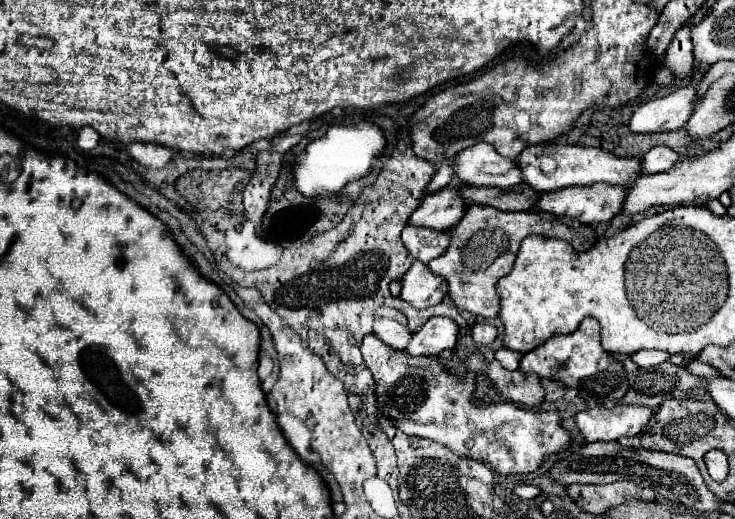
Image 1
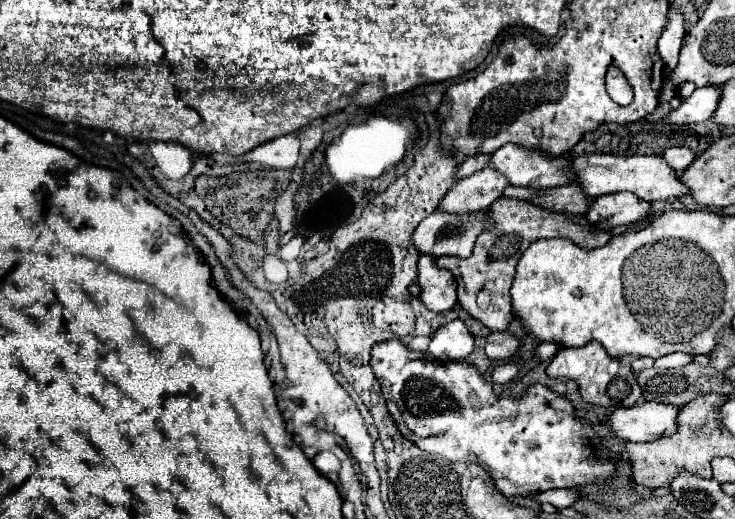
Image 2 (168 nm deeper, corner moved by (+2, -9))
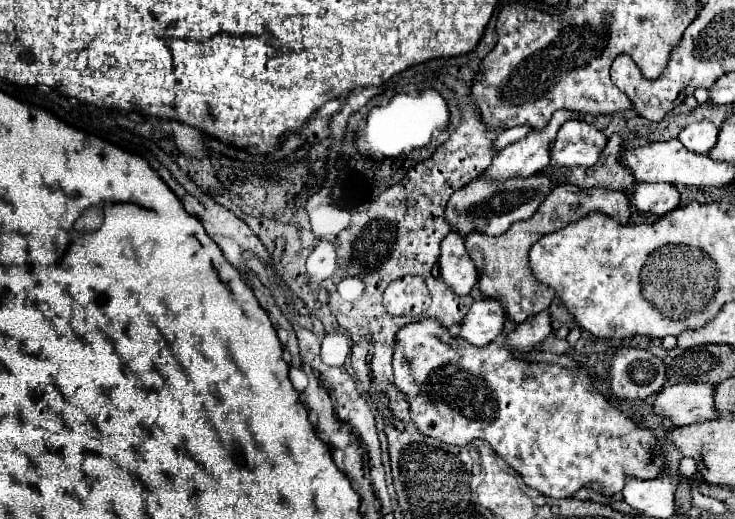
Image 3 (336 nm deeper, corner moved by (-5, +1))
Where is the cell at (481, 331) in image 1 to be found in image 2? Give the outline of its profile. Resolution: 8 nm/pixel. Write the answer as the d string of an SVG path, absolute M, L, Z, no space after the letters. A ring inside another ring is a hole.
M491 332L487 336L487 344L485 344L485 354L491 360L507 360L511 358L519 348L519 340L515 336L511 336L509 332Z

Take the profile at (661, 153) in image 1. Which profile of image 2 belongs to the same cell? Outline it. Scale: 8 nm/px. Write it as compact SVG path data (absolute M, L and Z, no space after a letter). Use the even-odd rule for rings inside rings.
M667 148L663 154L663 160L669 164L669 168L673 168L673 172L681 174L695 158L695 154L689 148Z

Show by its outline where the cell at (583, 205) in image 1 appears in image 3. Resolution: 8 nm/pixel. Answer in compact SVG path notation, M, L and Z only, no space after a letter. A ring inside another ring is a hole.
M660 182L660 184L638 184L632 194L632 204L642 214L664 216L680 206L680 192L676 186Z

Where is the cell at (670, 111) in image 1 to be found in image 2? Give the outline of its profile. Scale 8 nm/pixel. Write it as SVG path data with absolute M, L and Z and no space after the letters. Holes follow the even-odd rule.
M697 88L689 98L681 100L681 106L671 110L661 122L665 124L695 124L695 122L705 122L713 116L717 108L717 98L719 98L719 88Z

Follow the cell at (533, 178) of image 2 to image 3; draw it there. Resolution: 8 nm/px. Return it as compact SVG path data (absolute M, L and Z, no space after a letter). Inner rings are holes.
M568 120L552 146L552 166L594 166L608 138L602 130L584 120Z

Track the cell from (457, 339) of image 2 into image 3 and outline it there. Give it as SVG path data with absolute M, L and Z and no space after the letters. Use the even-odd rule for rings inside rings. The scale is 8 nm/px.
M478 300L462 320L460 336L474 346L486 346L504 328L506 314L496 300Z

